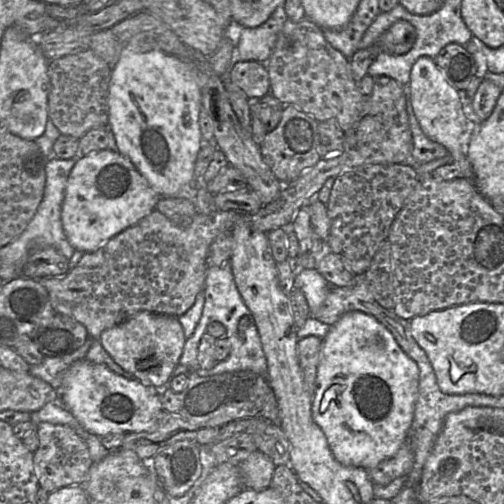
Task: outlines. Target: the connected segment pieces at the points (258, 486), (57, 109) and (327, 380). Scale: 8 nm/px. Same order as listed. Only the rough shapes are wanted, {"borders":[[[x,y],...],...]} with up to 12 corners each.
{"borders":[[[259,451],[239,463],[243,488],[270,487],[276,465]],[[49,61],[48,119],[80,139],[108,126],[112,66]],[[374,316],[323,338],[312,417],[365,470],[407,442],[417,364]]]}

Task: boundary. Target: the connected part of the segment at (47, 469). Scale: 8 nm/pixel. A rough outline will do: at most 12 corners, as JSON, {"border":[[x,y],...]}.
{"border":[[35,425],[33,463],[48,493],[84,485],[93,463],[67,425]]}

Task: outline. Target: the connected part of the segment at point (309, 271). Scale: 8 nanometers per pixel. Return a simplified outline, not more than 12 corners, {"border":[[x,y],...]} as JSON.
{"border":[[300,268],[294,287],[313,313],[332,286],[316,268]]}

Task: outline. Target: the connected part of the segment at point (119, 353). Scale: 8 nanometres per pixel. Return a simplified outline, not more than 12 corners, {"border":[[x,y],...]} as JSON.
{"border":[[140,311],[99,341],[143,385],[169,383],[186,338]]}

